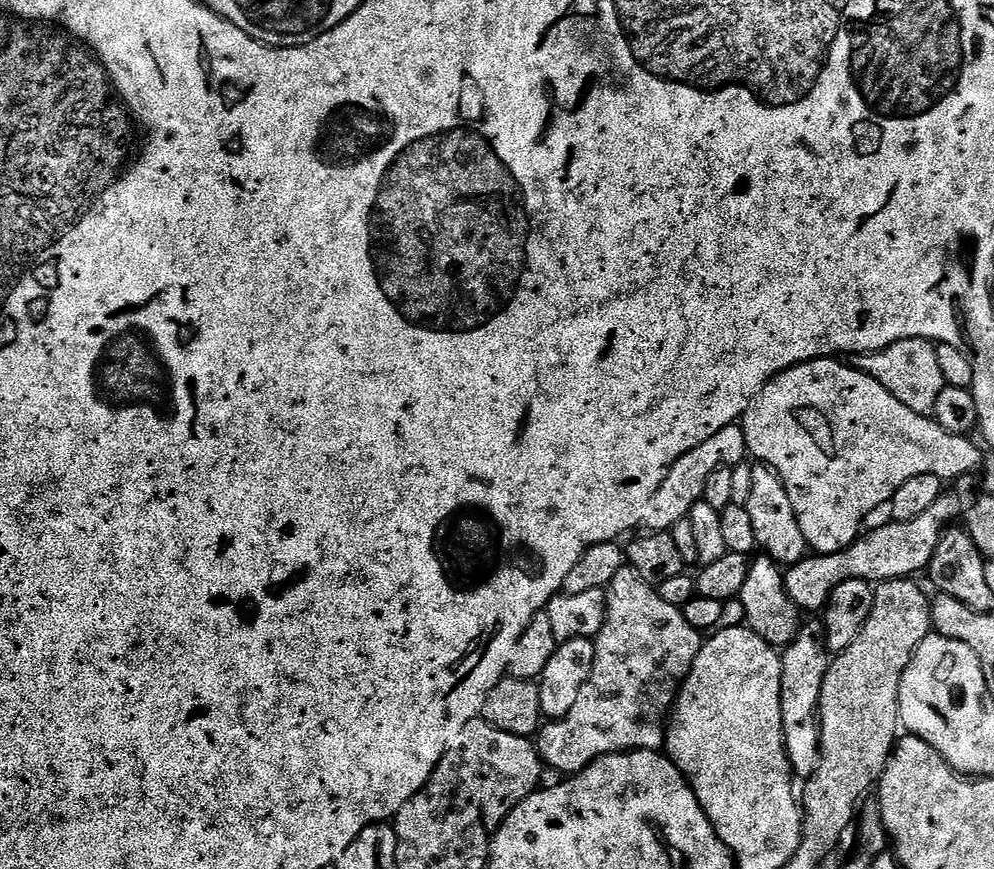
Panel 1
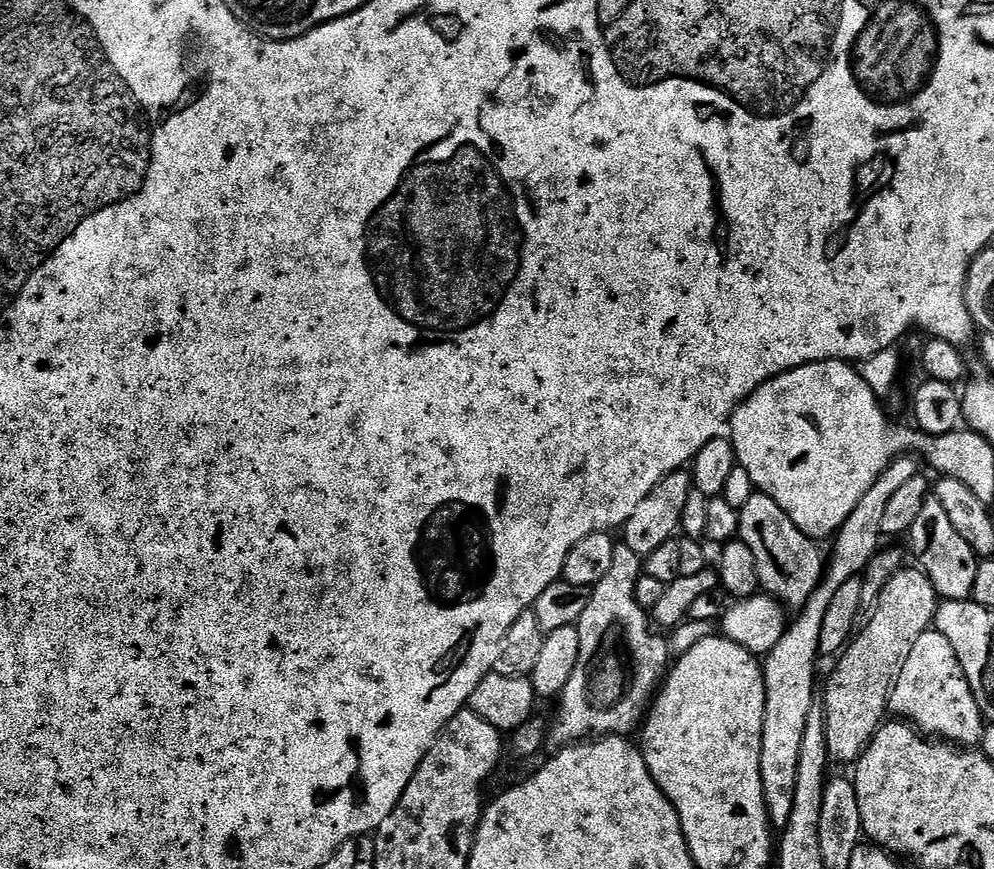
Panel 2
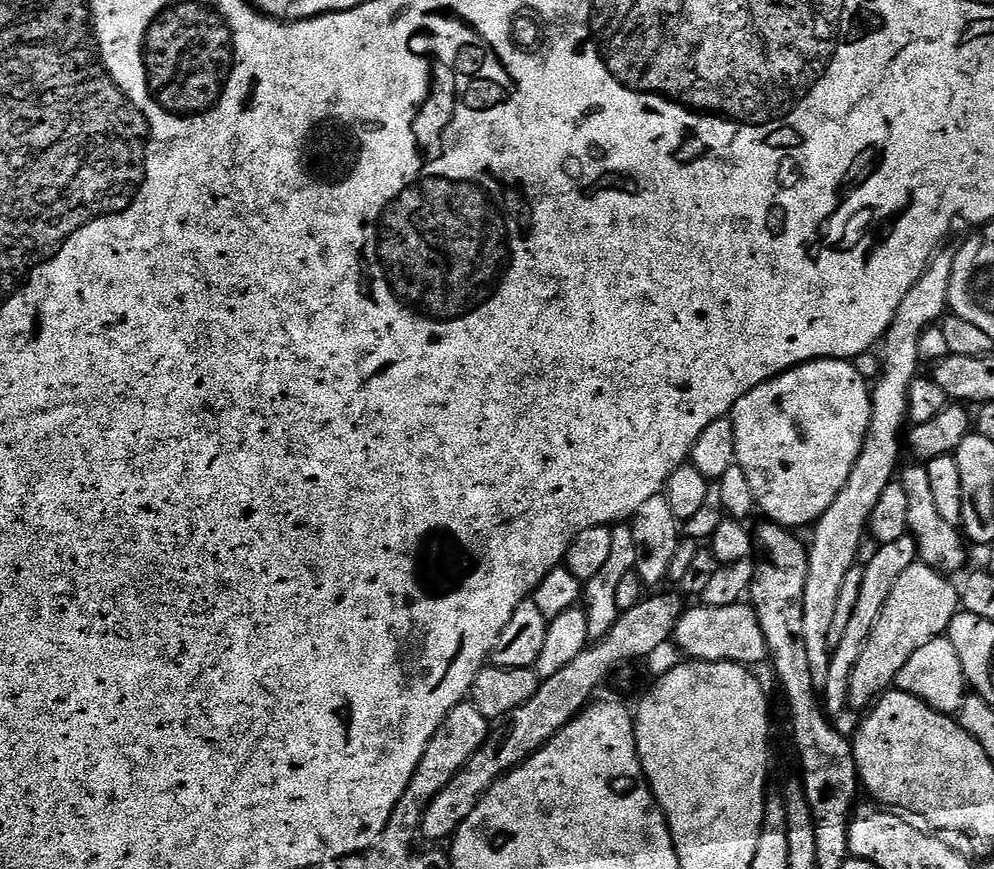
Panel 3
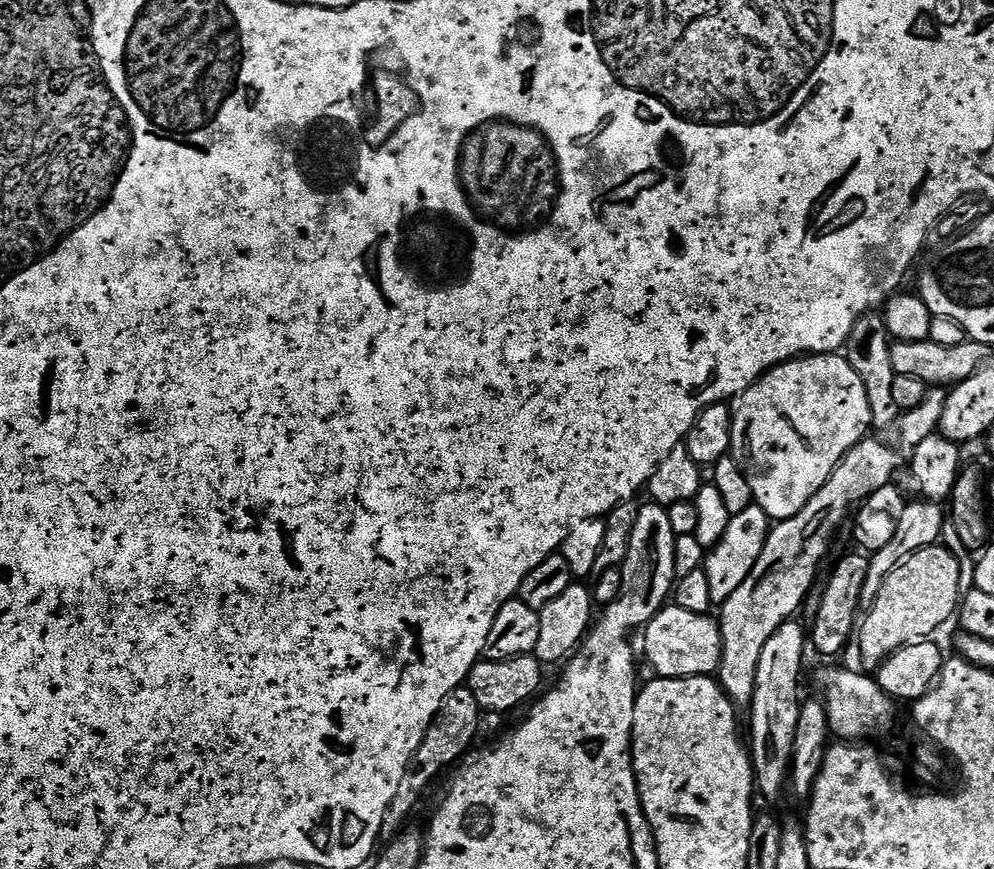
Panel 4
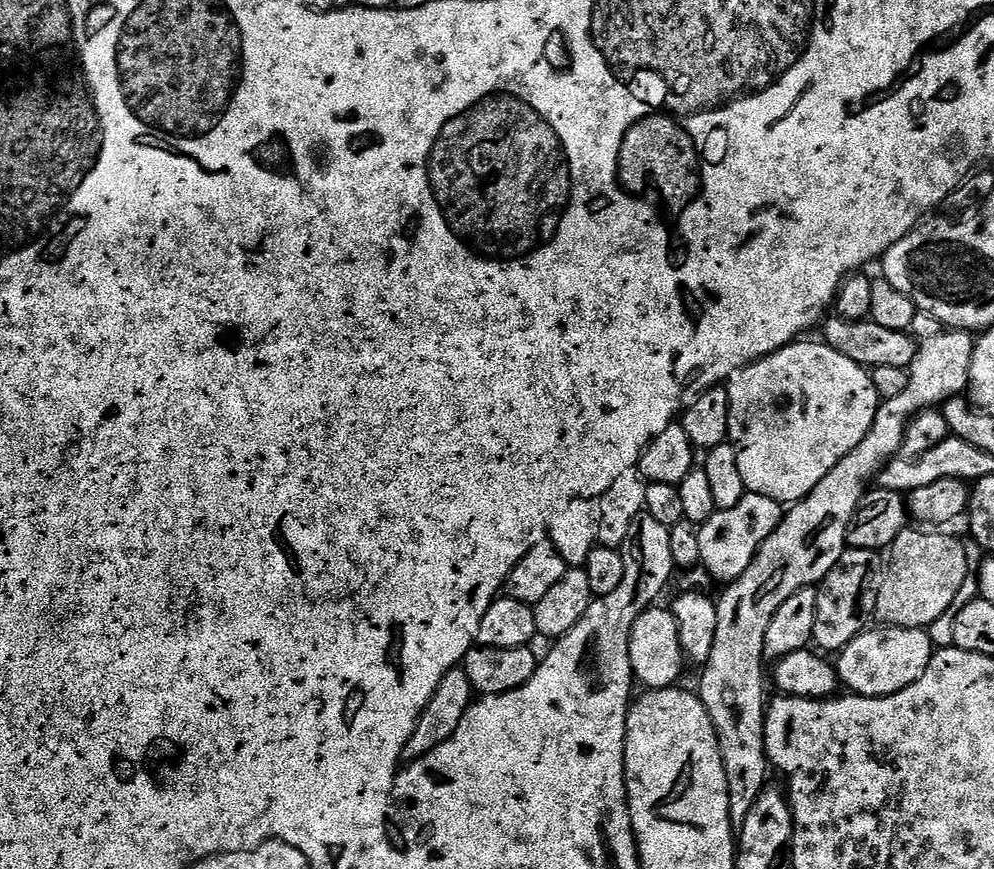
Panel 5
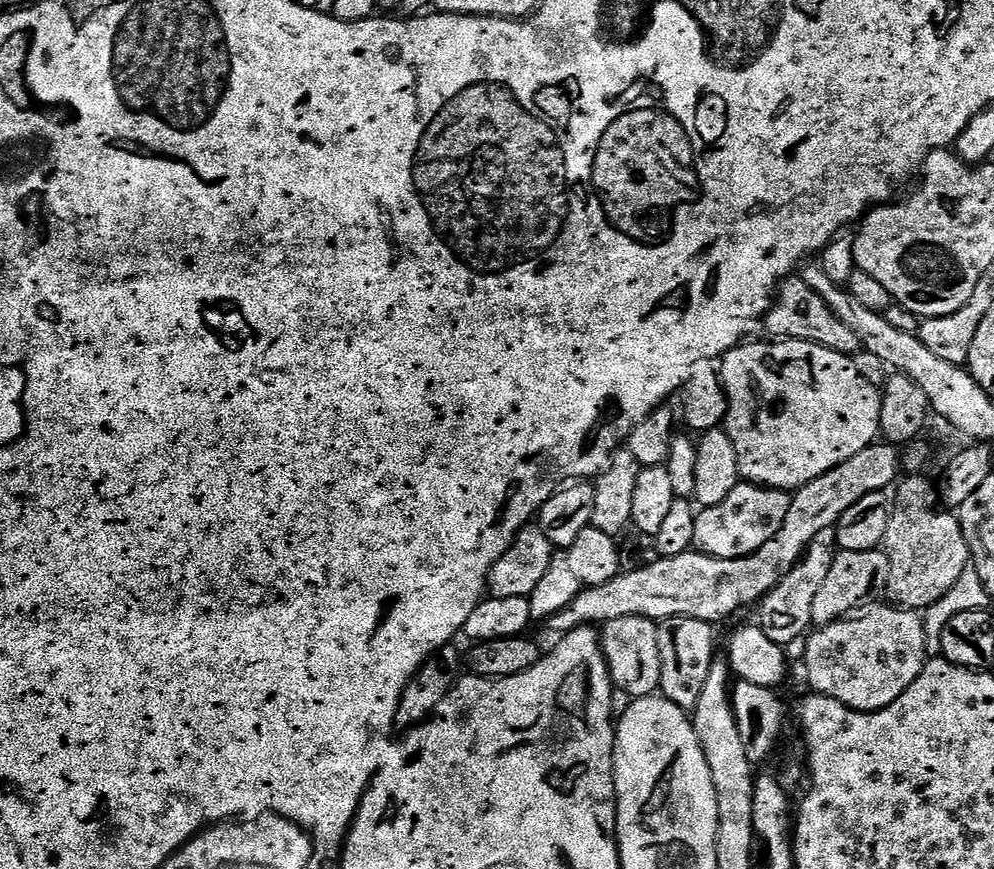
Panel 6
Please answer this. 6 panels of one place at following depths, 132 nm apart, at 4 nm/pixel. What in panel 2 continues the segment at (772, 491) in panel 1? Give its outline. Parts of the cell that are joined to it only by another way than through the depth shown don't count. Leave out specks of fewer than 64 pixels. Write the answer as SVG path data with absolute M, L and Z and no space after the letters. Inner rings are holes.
M753 491L750 502L738 509L738 519L738 540L745 543L754 554L759 587L767 595L779 600L785 609L803 608L824 576L826 560L822 552L820 556L821 545L802 534L802 530L790 522L790 514L786 514L786 510L782 510L774 498L758 491Z

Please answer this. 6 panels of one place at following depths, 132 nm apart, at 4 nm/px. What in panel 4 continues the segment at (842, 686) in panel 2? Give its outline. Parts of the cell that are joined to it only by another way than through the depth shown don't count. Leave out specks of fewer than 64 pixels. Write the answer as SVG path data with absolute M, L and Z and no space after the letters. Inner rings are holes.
M944 547L923 548L918 554L906 558L906 562L886 578L882 590L878 590L872 609L863 613L858 640L860 636L860 660L865 669L875 670L887 656L893 656L900 648L935 637L935 632L951 616L953 619L957 615L962 599L958 562L956 552Z

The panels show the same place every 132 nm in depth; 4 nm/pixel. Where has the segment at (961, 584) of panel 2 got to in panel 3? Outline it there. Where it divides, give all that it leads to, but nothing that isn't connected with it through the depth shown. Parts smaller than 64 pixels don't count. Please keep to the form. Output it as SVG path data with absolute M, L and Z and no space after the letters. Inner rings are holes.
M912 462L908 469L901 471L898 482L902 490L906 490L906 499L909 504L908 530L916 543L916 555L919 563L930 566L935 572L953 574L963 573L964 563L968 560L969 549L962 535L961 529L955 524L945 522L936 509L934 494L930 491L930 476L927 467L920 462Z

